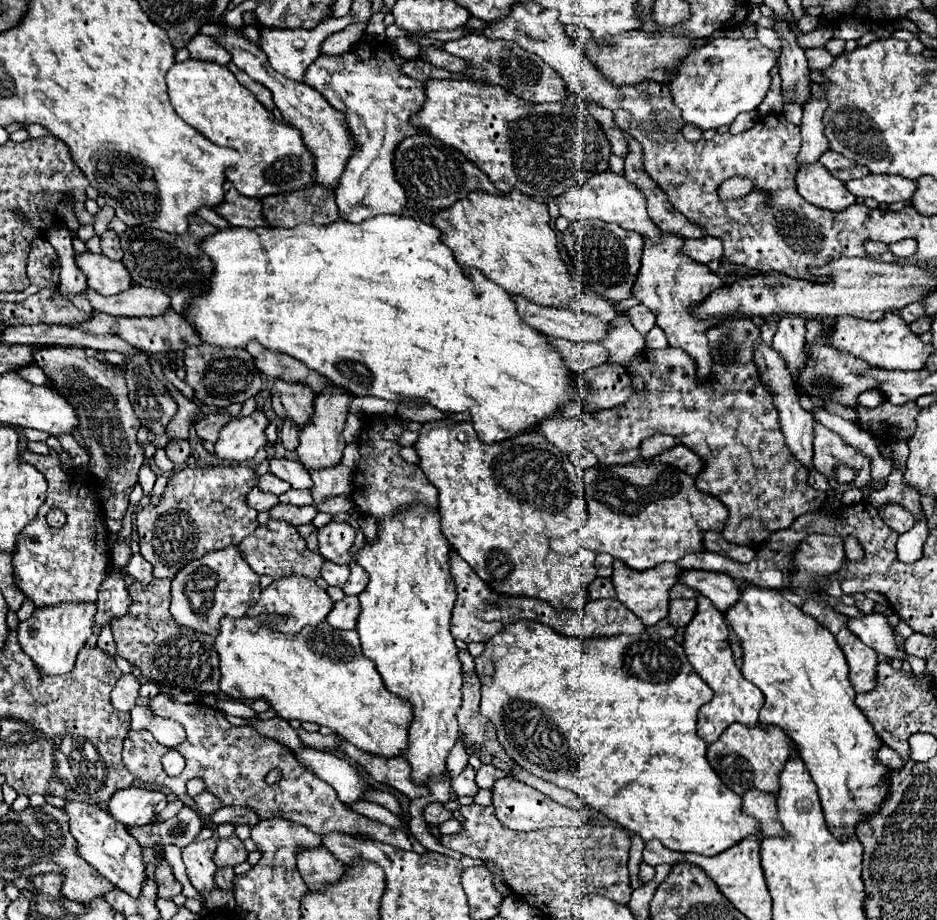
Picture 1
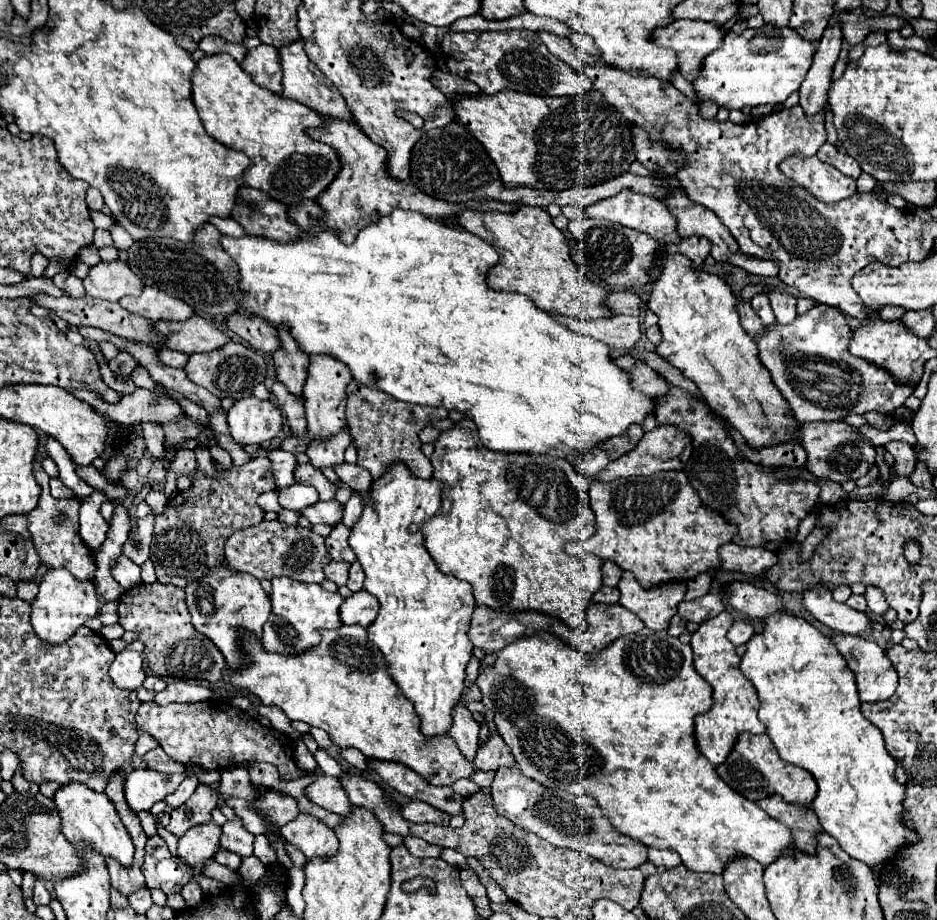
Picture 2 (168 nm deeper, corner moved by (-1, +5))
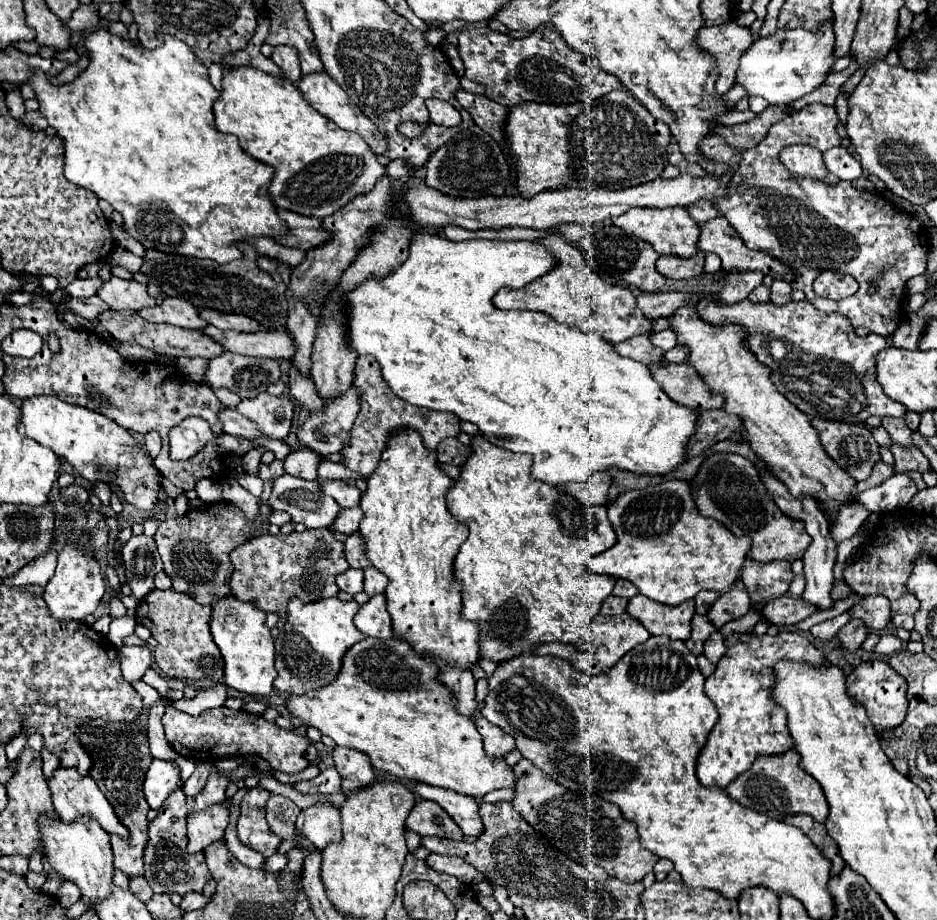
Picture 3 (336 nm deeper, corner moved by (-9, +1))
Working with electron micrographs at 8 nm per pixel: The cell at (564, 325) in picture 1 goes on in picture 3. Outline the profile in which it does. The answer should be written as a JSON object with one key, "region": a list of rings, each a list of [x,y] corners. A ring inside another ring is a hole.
{"region":[[[636,335],[630,337],[626,341],[620,341],[614,345],[614,349],[622,355],[622,357],[630,357],[634,361],[640,361],[644,365],[650,365],[654,361],[664,361],[664,351],[656,349],[650,341],[650,335]]]}

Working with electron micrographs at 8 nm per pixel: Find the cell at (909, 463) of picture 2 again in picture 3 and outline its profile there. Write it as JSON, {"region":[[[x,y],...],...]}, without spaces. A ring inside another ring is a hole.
{"region":[[[900,417],[900,419],[882,419],[882,427],[890,433],[892,441],[898,443],[898,445],[912,445],[912,431],[908,429],[906,421]]]}

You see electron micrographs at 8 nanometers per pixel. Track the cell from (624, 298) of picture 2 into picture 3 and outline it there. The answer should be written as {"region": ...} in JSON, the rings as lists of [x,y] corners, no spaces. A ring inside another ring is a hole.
{"region":[[[644,293],[636,301],[644,317],[648,321],[654,321],[658,317],[670,317],[672,311],[680,307],[680,303],[686,303],[688,299],[690,295],[686,293]]]}

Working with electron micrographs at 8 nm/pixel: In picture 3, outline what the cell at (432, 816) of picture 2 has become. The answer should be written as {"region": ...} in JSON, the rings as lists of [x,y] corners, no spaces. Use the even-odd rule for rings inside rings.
{"region":[[[418,801],[406,819],[406,827],[418,835],[436,835],[460,841],[464,833],[452,817],[432,801]]]}

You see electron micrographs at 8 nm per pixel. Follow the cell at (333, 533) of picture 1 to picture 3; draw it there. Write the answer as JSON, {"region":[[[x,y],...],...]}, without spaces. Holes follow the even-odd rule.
{"region":[[[352,533],[348,535],[346,543],[344,543],[344,557],[348,561],[350,567],[354,569],[366,569],[370,563],[366,561],[366,555],[364,555],[364,547],[360,543],[360,533]]]}

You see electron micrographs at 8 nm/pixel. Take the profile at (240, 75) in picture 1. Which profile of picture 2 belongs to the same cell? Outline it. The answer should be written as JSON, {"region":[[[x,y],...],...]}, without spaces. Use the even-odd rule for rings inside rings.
{"region":[[[258,45],[256,49],[250,49],[246,59],[240,63],[246,73],[252,75],[252,79],[260,85],[266,87],[274,93],[282,91],[280,85],[280,57],[278,49],[272,45]]]}

